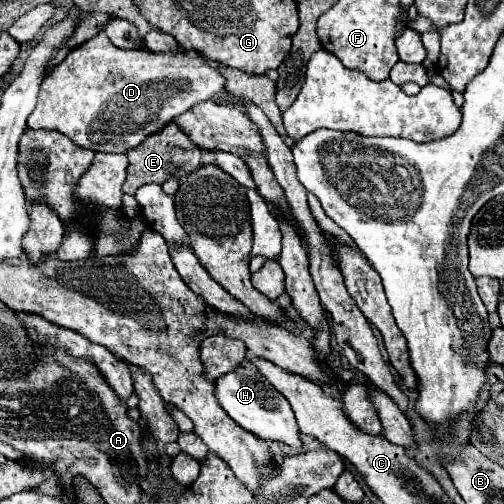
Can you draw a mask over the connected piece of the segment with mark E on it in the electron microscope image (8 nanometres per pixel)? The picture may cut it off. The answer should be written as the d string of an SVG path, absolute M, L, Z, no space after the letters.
M169 123L165 129L157 131L155 135L147 135L141 141L141 145L133 147L133 151L127 151L129 167L127 167L127 179L123 183L123 193L135 195L137 187L143 187L143 185L149 185L149 183L163 185L167 179L185 177L187 173L195 171L201 165L201 149L197 149L197 147L179 149L171 141L189 141L189 137L185 133L181 133L181 129L175 123Z

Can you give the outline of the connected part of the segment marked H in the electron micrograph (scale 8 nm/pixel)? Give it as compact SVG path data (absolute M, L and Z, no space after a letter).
M241 363L233 371L215 379L213 385L215 385L215 399L237 425L245 427L247 431L255 433L261 439L277 439L285 441L291 447L301 447L299 429L291 405L277 389L271 387L271 383L255 367Z

